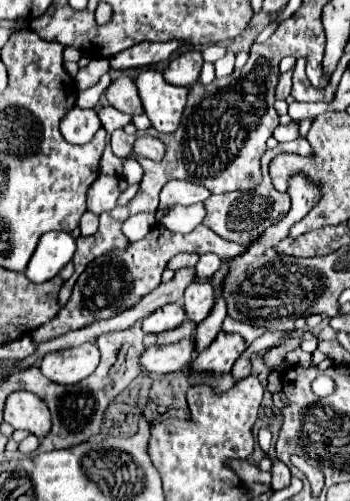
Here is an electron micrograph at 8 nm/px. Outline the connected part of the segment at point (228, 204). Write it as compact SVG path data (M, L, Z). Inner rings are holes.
M297 138L293 142L285 142L279 144L275 150L267 150L261 158L261 172L263 172L263 180L261 184L257 184L253 190L239 190L239 192L227 192L227 194L213 194L211 198L207 198L207 214L203 224L207 228L211 228L215 234L225 238L225 240L233 240L239 244L251 244L253 240L259 238L261 232L265 232L271 224L275 224L281 216L285 216L291 208L291 198L289 194L277 192L275 186L271 184L271 176L269 176L269 162L283 152L293 152L293 154L301 154L301 156L309 156L311 154L311 146L305 138Z

